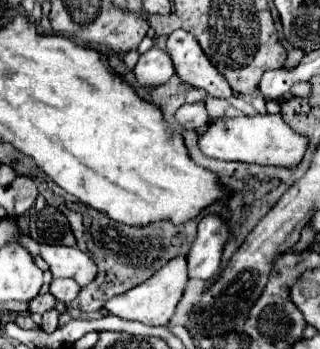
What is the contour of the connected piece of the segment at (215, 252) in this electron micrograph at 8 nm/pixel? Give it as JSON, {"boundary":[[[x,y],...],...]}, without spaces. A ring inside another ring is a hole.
{"boundary":[[[206,216],[198,224],[198,236],[188,252],[188,276],[210,280],[220,266],[222,248],[228,238],[228,228],[218,216]]]}

